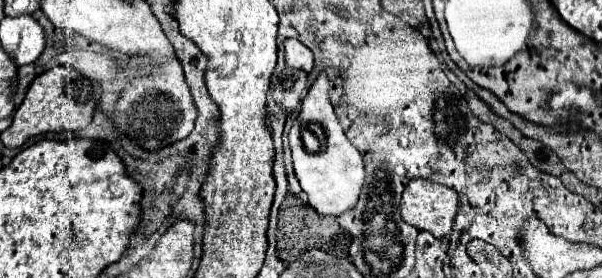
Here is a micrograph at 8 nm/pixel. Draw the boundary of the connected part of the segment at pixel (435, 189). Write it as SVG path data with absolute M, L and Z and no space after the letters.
M415 177L407 183L401 199L401 217L421 231L429 231L437 239L453 229L459 211L457 191L433 179Z

